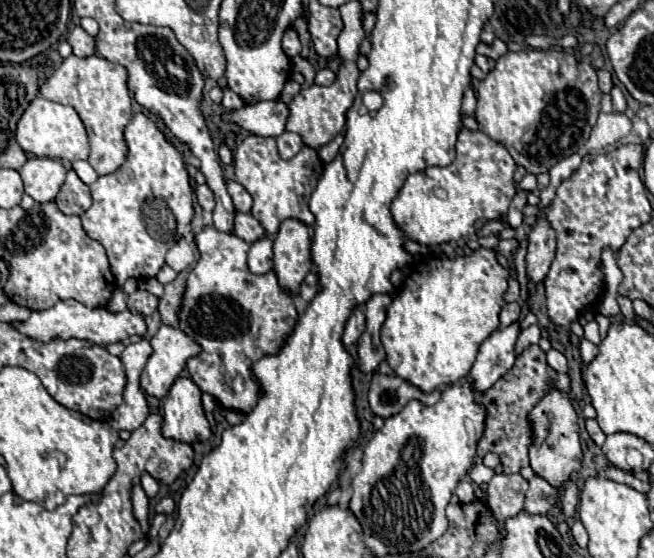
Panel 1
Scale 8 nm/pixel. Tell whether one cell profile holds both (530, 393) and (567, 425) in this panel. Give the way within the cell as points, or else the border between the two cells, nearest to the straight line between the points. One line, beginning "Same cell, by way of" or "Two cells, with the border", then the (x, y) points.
Two cells, with the border (530, 465), (528, 452), (532, 443), (532, 431), (530, 428), (529, 411), (554, 386), (557, 389), (570, 392)

